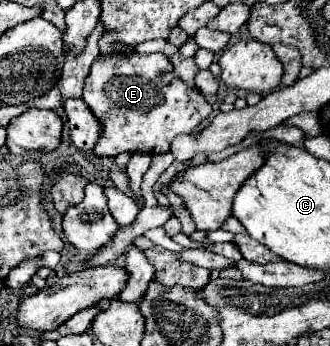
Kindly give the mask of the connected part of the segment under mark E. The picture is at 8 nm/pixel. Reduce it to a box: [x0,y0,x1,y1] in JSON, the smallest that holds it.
[83,53,213,157]

